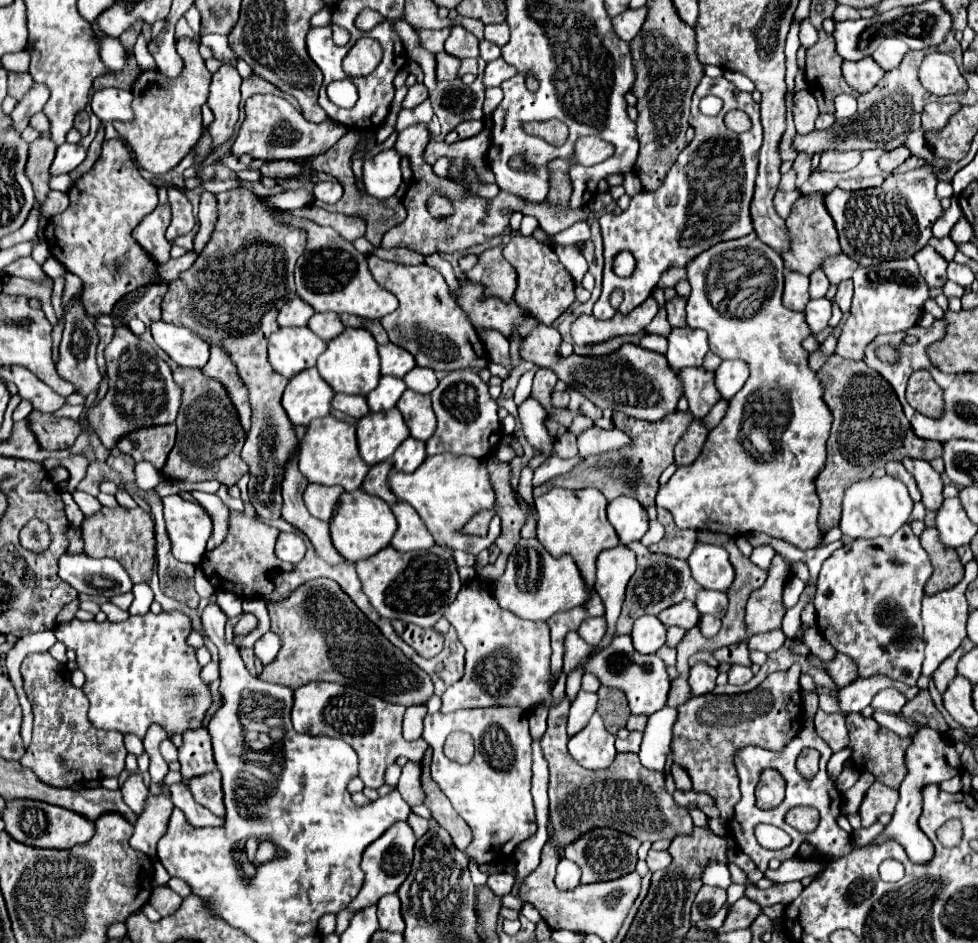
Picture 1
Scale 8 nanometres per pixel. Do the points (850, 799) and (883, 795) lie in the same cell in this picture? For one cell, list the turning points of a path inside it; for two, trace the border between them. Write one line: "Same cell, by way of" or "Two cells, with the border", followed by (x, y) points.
Two cells, with the border (858, 814), (864, 792), (877, 781)

